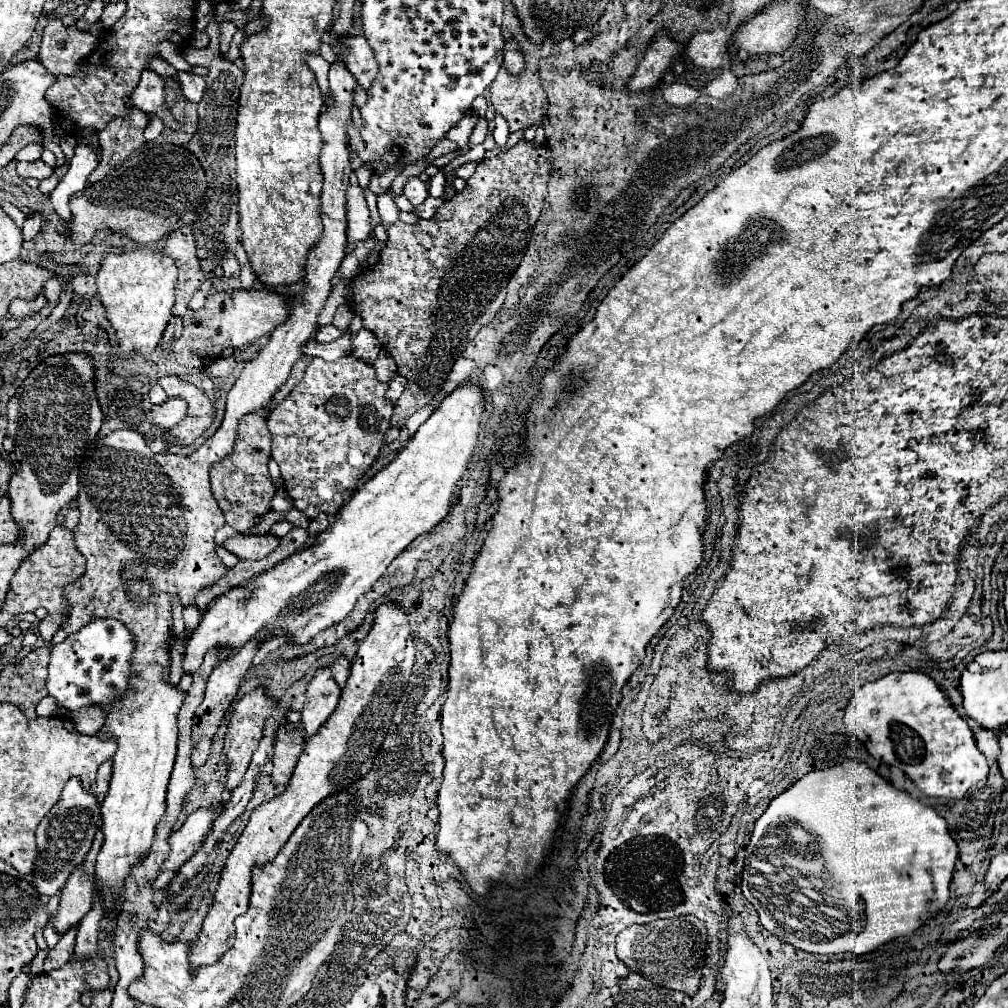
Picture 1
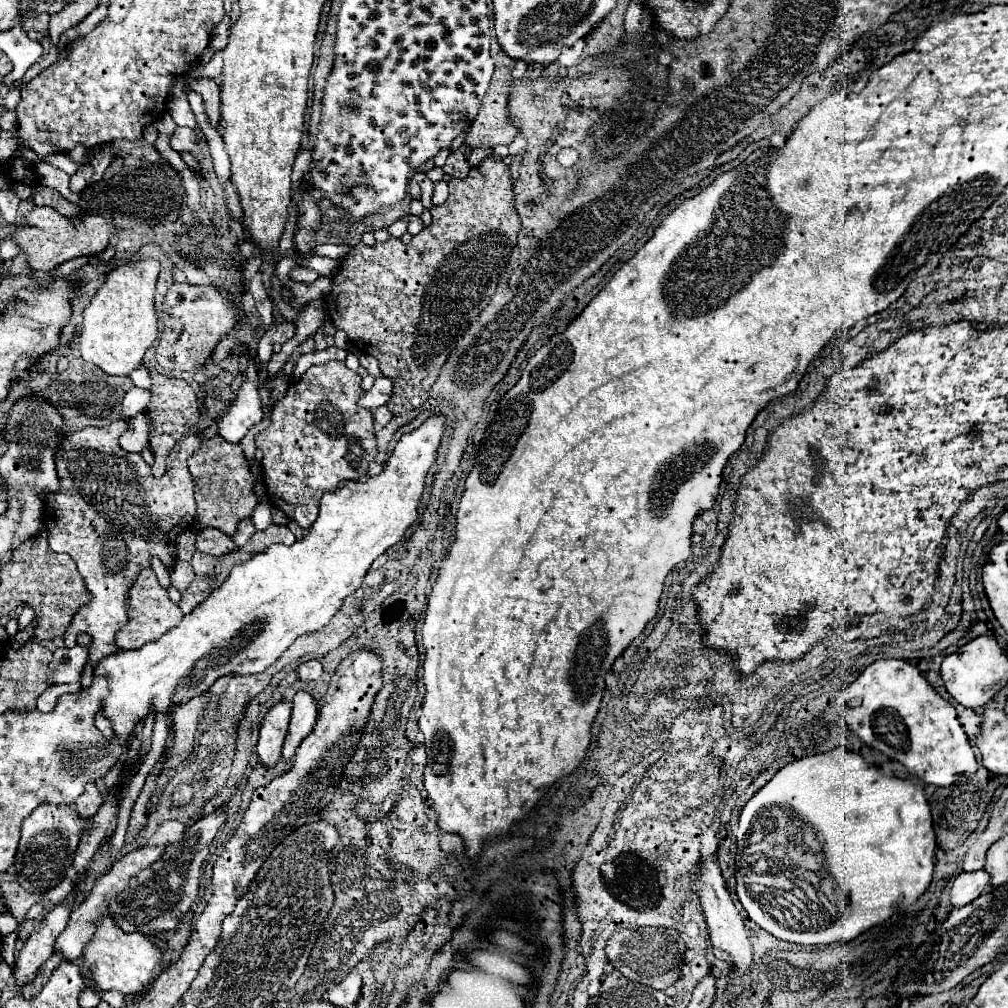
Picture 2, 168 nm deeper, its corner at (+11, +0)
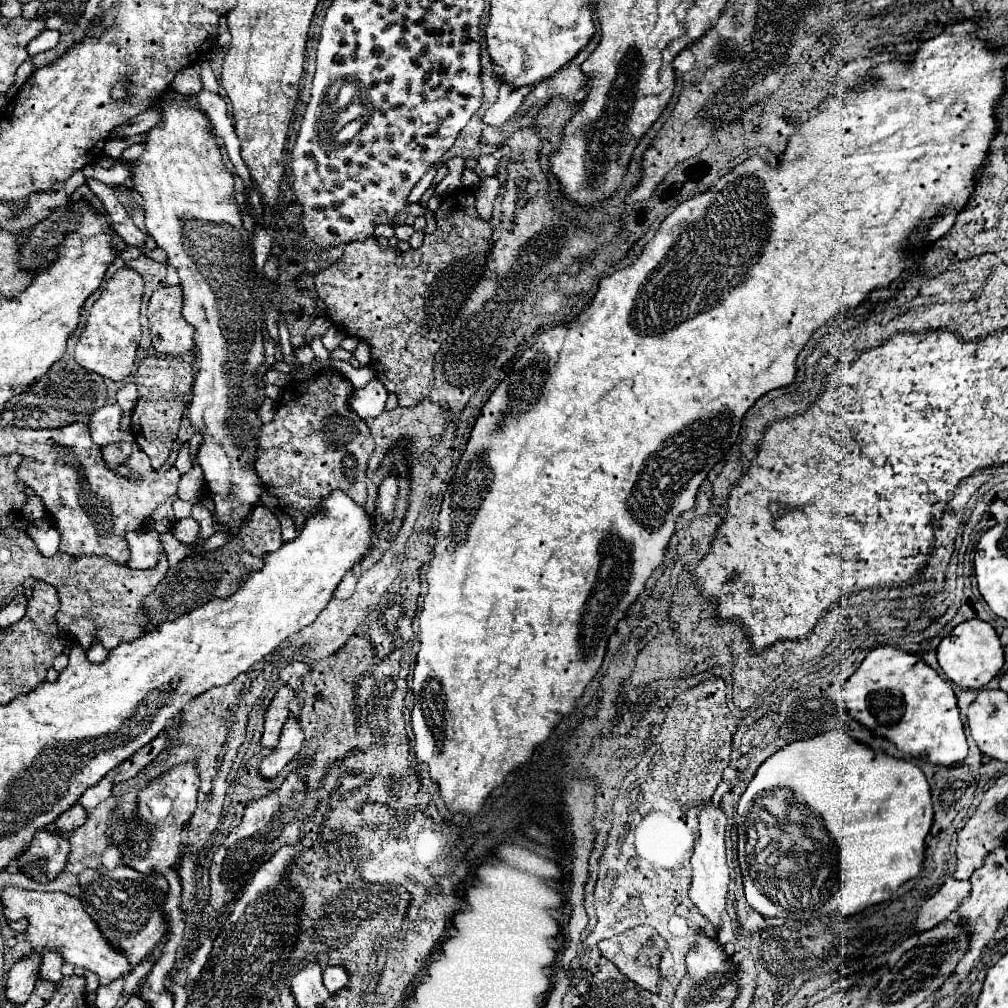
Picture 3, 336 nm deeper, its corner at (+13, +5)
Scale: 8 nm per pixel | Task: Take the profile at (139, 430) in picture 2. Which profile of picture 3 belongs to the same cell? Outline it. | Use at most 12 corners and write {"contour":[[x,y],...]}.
{"contour":[[129,442],[103,446],[103,458],[117,474],[133,476],[123,462],[133,450]]}

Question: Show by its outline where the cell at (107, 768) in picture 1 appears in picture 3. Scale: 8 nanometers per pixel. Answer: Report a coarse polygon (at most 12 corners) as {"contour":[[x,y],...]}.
{"contour":[[77,802],[53,822],[57,830],[79,828],[87,820],[85,808]]}

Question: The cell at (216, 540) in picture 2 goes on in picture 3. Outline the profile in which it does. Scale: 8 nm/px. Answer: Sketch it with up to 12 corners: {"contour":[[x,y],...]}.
{"contour":[[193,518],[177,520],[173,536],[183,544],[199,538],[199,524]]}

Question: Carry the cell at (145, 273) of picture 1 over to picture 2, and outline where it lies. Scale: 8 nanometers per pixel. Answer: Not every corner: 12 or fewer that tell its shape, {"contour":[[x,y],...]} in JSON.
{"contour":[[159,261],[115,267],[83,313],[81,357],[127,377],[157,339]]}

